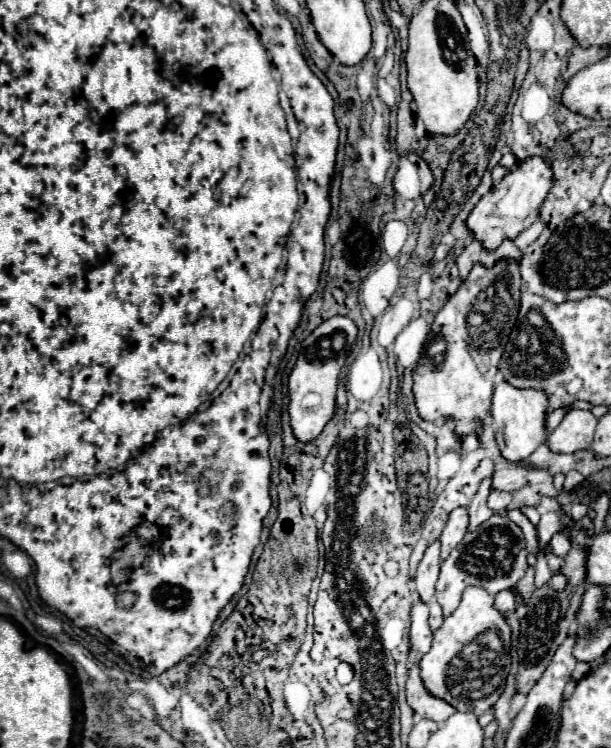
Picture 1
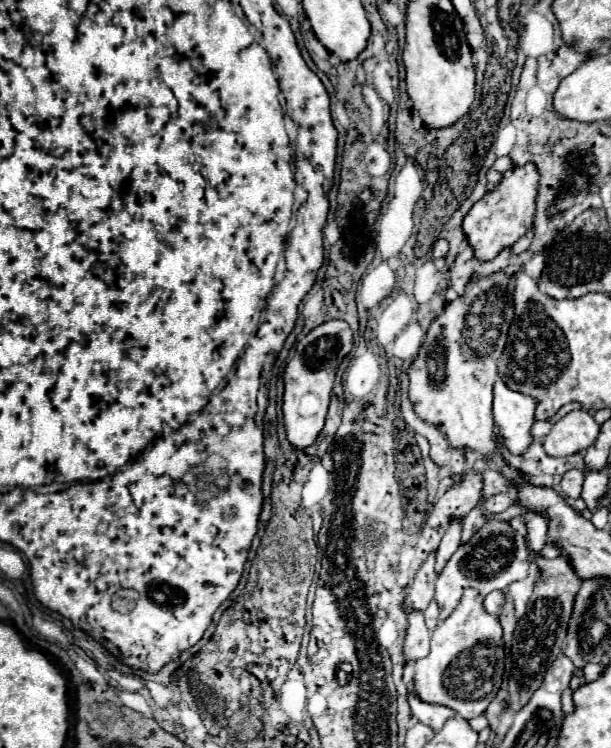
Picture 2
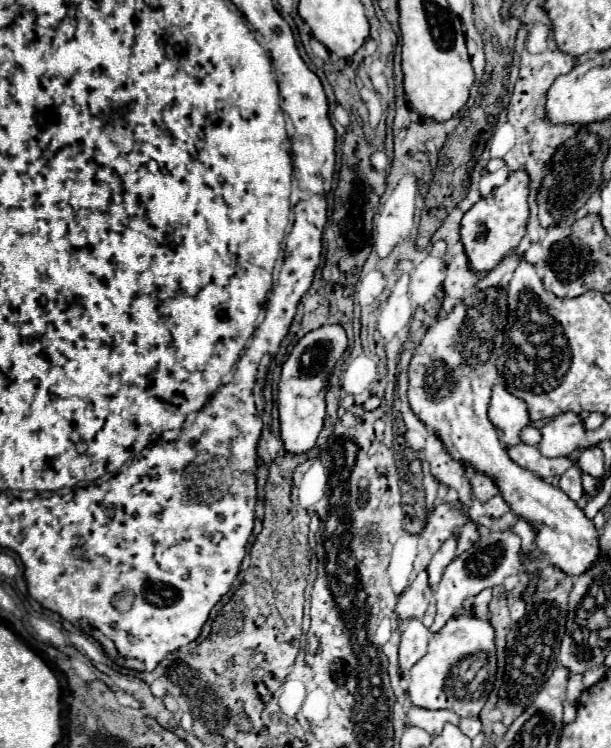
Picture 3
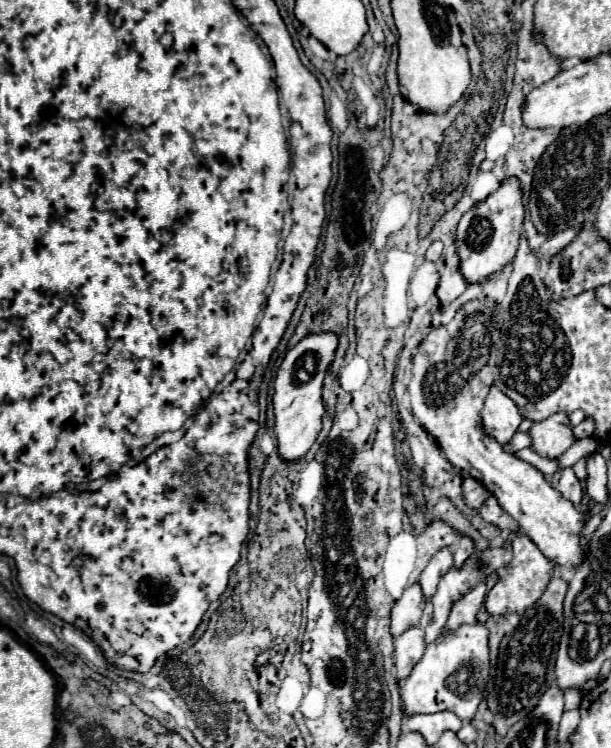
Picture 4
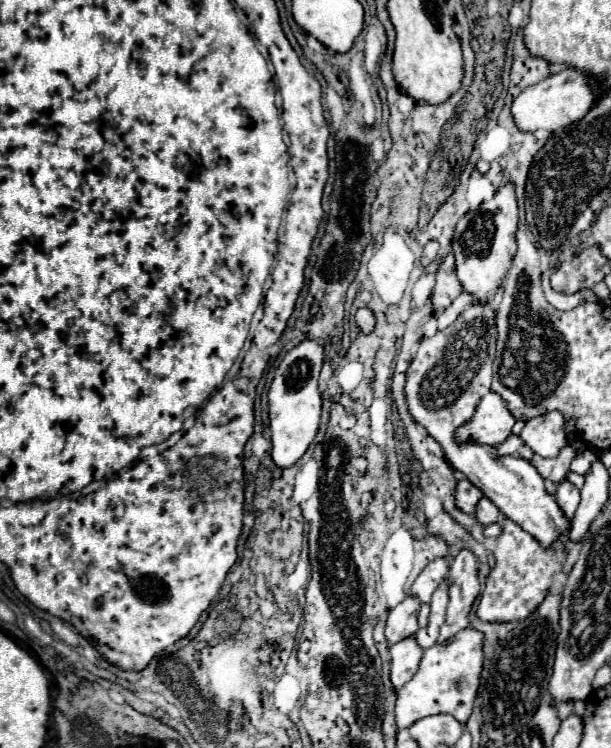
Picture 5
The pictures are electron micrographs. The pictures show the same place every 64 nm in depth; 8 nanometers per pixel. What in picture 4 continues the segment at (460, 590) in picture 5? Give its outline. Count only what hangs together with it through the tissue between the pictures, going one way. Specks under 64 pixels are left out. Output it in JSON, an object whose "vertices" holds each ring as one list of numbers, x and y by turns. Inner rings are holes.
{"vertices":[[466,536,460,538,460,542,458,542,456,550,454,550,454,568,456,568,456,570,462,570,464,562,466,562,472,554,474,554,474,544,472,544,472,540,466,538],[478,582,470,592,466,592,460,600,456,600,456,602,452,604,448,622,446,622,446,626,442,628,442,632,456,630,456,628,460,628,462,624,474,624,474,622,476,622,476,612,478,612,478,610,482,608,482,604,484,604,484,592,488,592,486,584,484,584,484,582]]}

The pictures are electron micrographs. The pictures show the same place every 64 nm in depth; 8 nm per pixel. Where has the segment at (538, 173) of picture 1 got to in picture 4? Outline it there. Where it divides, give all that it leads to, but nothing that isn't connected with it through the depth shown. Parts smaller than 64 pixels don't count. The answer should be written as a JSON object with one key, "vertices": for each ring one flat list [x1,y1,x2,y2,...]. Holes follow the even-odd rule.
{"vertices":[[508,178,492,196,488,196,482,204,474,206,460,218,456,246,460,256,460,272,468,284,480,284,490,274,502,272,512,262,522,234,522,220,524,204,520,182,516,178]]}

